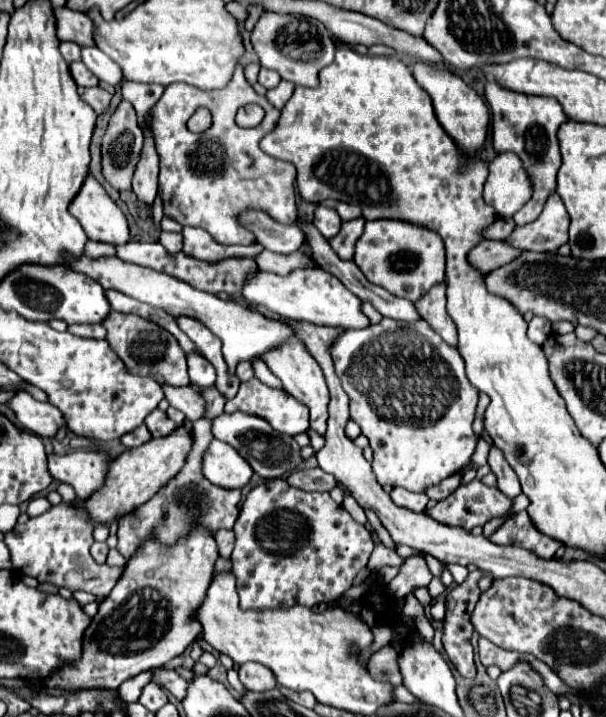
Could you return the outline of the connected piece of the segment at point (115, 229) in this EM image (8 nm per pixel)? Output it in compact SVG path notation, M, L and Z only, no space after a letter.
M90 174L78 196L72 200L70 214L82 224L86 236L94 242L118 246L130 240L130 228L124 212Z

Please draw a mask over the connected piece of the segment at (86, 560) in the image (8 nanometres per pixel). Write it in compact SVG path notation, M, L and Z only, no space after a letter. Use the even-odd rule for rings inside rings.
M60 502L58 506L52 506L48 512L30 518L26 524L16 524L10 532L4 534L4 542L10 550L10 562L12 570L22 572L26 576L38 578L38 582L52 582L58 588L68 590L84 590L98 600L106 598L118 578L122 576L124 568L112 568L108 564L96 564L90 556L92 546L92 530L94 522L90 516L86 516L86 510L76 504Z

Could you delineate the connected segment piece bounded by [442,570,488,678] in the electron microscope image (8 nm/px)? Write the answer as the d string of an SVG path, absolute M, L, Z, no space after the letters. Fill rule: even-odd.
M482 570L470 572L464 584L456 584L446 594L446 618L444 618L444 650L450 662L462 676L476 676L476 666L472 660L470 638L474 626L470 624L470 614L478 602L478 580L488 576Z

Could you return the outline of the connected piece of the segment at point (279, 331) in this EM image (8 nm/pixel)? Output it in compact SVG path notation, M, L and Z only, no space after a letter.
M82 256L78 260L74 258L74 262L68 266L76 272L90 276L98 284L102 284L102 288L106 288L106 290L112 288L112 290L124 292L124 294L128 294L140 302L146 302L154 308L162 308L162 310L170 312L172 316L190 316L190 318L200 320L206 328L210 328L216 336L220 336L224 360L228 362L230 374L234 374L234 368L240 360L250 360L254 356L260 356L260 354L272 350L274 346L282 344L290 336L294 336L294 332L284 322L268 320L268 318L260 316L258 312L250 312L248 308L244 308L240 304L224 302L224 300L216 298L214 294L196 290L190 284L186 284L184 280L178 280L174 276L166 276L164 272L154 272L152 268L146 268L146 266L122 262L116 256L98 258L98 260L90 260L90 258Z

